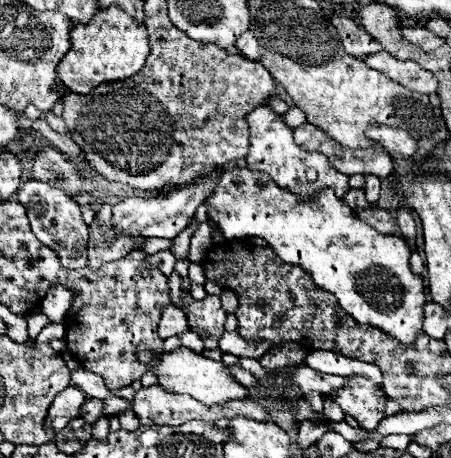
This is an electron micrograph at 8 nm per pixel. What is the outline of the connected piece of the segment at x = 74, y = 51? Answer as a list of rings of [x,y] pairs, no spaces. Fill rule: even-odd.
[[[116,4],[98,10],[88,24],[76,24],[72,28],[72,48],[58,64],[58,78],[76,94],[88,94],[102,82],[128,80],[146,64],[150,54],[146,26],[130,18]]]

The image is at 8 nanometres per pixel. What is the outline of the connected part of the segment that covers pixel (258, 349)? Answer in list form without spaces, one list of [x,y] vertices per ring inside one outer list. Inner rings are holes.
[[[224,332],[218,338],[218,348],[222,352],[230,352],[240,358],[260,358],[262,354],[268,352],[270,344],[268,342],[246,342],[244,338],[240,338],[238,332]]]

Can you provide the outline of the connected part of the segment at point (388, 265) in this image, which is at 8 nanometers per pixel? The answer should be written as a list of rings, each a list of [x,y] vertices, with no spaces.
[[[232,168],[222,170],[214,194],[204,200],[204,206],[208,208],[208,220],[224,230],[224,236],[228,240],[242,240],[252,236],[266,240],[282,262],[296,264],[304,272],[308,272],[314,284],[322,290],[332,292],[338,298],[340,306],[360,324],[376,326],[406,346],[414,344],[416,336],[422,332],[422,306],[426,304],[424,282],[420,276],[410,272],[410,248],[406,246],[404,238],[384,236],[376,232],[368,224],[358,220],[352,208],[348,208],[332,190],[320,192],[320,196],[312,202],[302,202],[298,196],[292,196],[292,192],[284,192],[282,188],[278,188],[274,180],[264,172]]]

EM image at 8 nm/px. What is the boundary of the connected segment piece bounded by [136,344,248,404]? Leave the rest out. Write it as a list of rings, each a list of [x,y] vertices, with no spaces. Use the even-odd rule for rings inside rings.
[[[138,344],[136,346],[136,358],[138,358],[138,362],[146,364],[152,374],[156,374],[158,386],[162,386],[166,392],[190,394],[192,398],[196,398],[202,404],[224,404],[228,400],[242,400],[248,396],[248,388],[238,384],[230,376],[228,368],[222,362],[210,360],[210,358],[196,354],[184,346],[170,350],[170,352],[166,352],[166,350],[156,352],[144,344]]]

